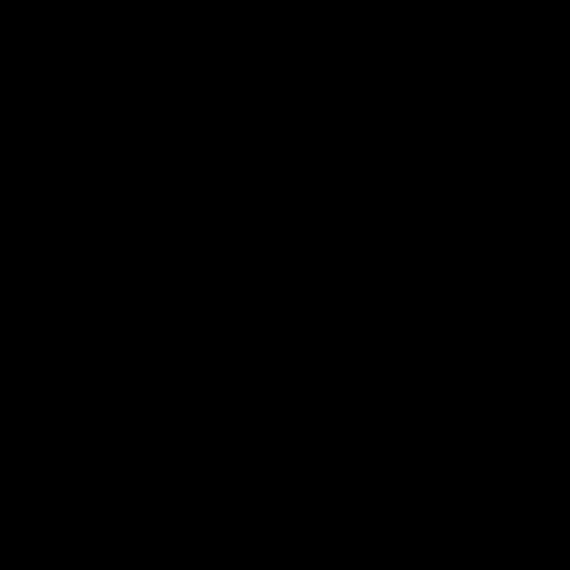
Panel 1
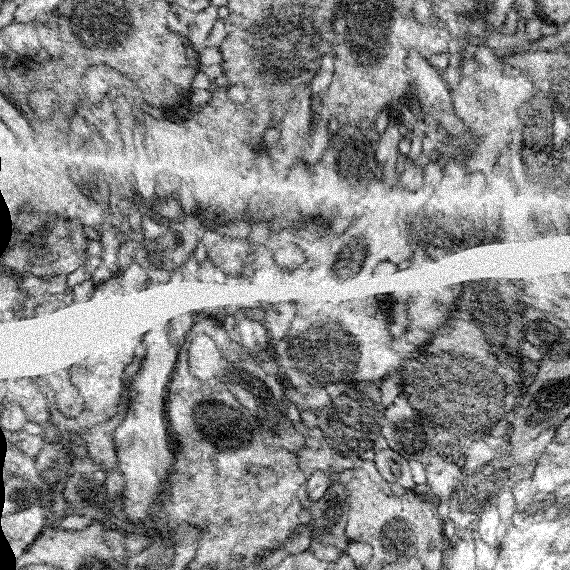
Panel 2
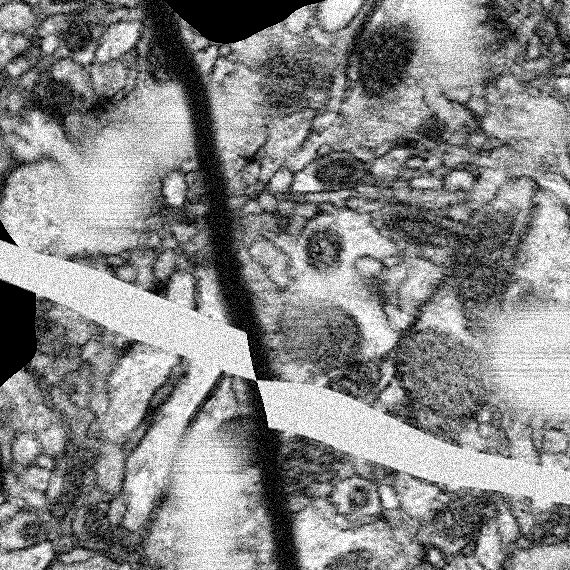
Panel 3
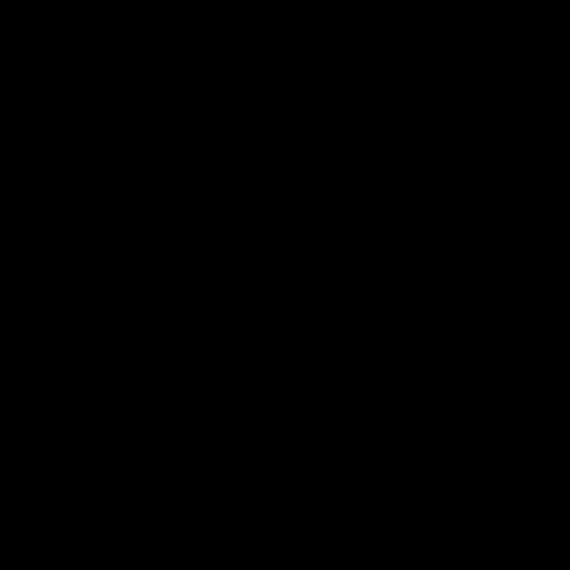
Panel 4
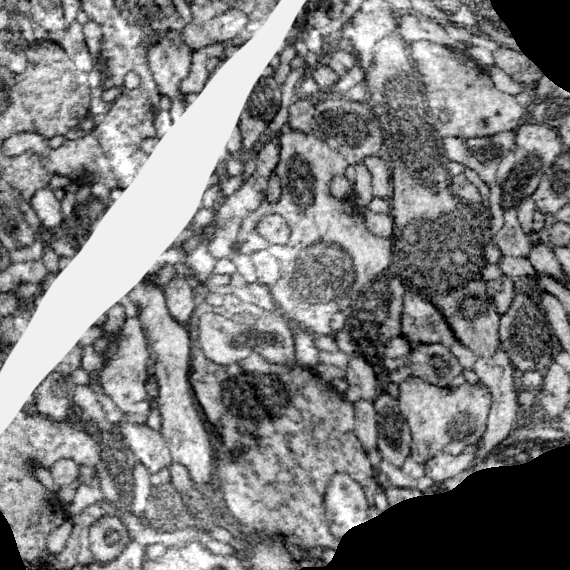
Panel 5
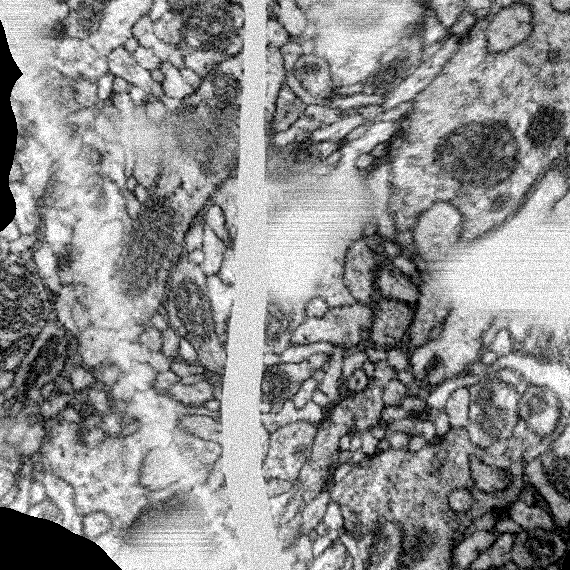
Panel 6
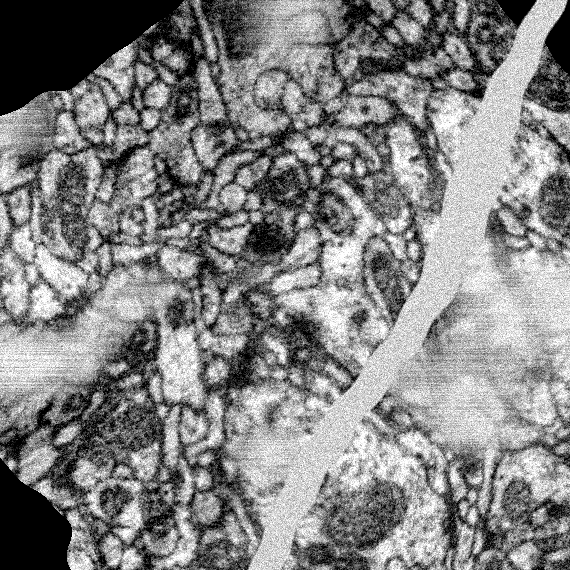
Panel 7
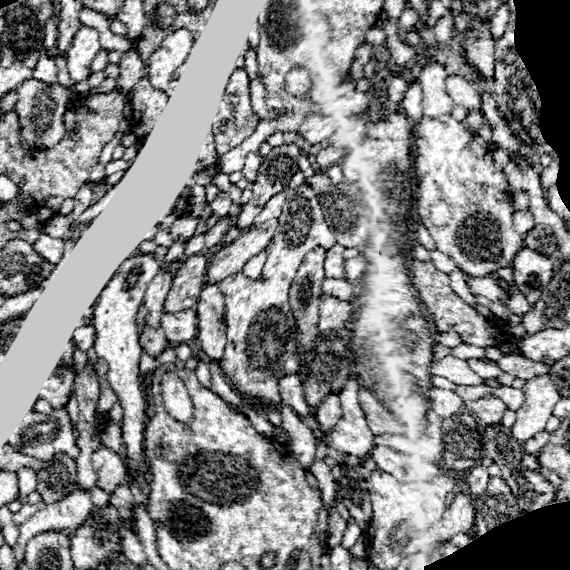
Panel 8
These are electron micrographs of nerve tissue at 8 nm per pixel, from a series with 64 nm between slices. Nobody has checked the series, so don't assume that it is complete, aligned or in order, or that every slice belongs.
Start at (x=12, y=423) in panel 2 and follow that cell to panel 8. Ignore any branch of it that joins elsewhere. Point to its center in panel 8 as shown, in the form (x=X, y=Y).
(x=3, y=491)

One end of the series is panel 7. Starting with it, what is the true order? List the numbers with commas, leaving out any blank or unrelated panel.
7, 8, 6, 5, 3, 2

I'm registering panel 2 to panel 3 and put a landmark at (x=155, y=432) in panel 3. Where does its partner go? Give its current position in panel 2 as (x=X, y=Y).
(x=135, y=406)

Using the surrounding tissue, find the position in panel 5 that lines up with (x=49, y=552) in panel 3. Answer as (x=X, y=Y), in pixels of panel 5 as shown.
(x=137, y=550)

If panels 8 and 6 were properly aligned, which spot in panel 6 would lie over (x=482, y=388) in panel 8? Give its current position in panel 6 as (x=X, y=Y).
(x=162, y=57)

